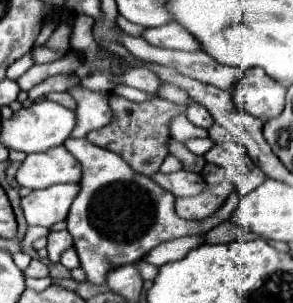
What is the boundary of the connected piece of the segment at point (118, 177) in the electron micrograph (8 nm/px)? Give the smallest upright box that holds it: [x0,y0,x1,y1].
[63,136,241,284]

